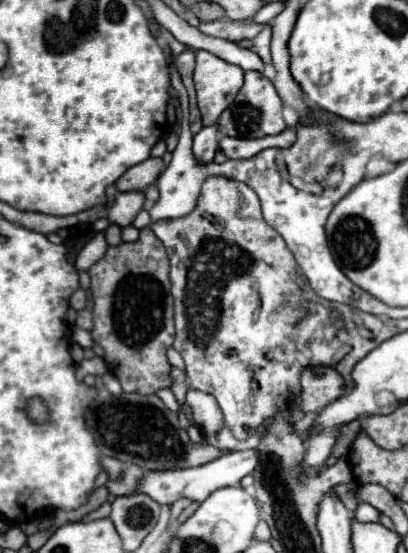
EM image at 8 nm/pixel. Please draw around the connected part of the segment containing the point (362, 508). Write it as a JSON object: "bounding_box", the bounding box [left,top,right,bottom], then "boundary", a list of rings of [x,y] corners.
{"bounding_box":[355,502,381,522],"boundary":[[[361,502],[361,504],[359,504],[359,508],[355,510],[355,518],[357,518],[357,520],[361,520],[361,522],[379,522],[381,512],[379,512],[377,508],[373,508],[371,504]]]}

